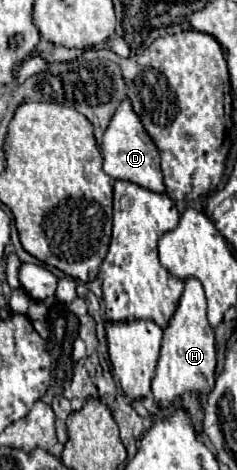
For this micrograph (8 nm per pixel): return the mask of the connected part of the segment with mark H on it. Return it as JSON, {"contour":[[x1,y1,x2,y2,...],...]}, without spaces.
{"contour":[[185,280,185,292,177,304,177,310,163,330,163,346,153,378,155,402,165,408,181,398,185,392,197,392,205,396,215,384,215,336,207,322,207,302,205,292,197,280]]}

